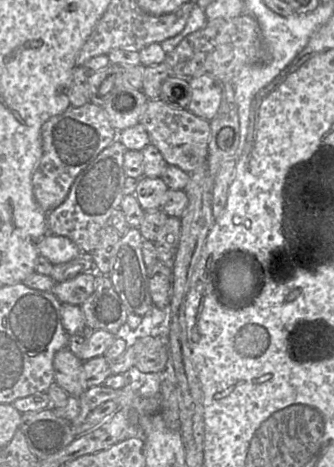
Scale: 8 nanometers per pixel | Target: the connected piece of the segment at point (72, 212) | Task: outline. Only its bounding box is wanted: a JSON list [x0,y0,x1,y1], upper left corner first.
[47,140,127,253]

